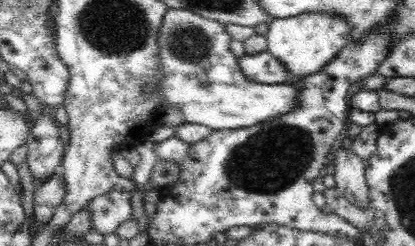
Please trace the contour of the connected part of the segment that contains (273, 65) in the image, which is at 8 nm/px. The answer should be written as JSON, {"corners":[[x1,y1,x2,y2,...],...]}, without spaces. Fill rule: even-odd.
{"corners":[[269,51,259,54,245,54,239,58,239,65,245,76,260,83,292,84,285,63,274,58]]}

